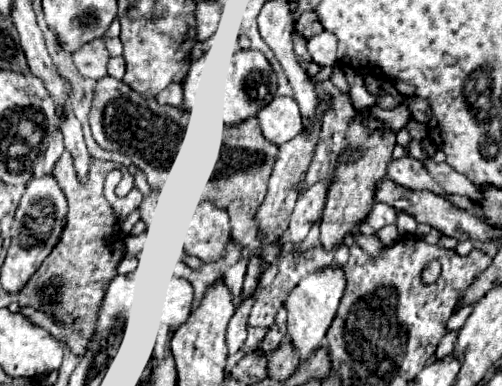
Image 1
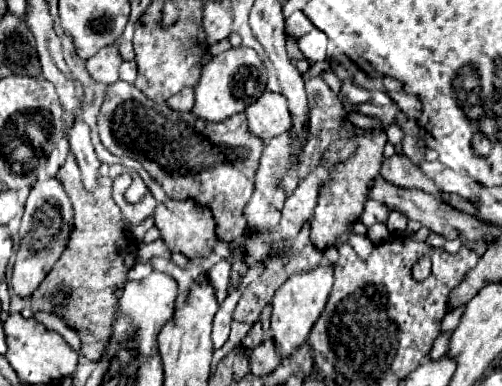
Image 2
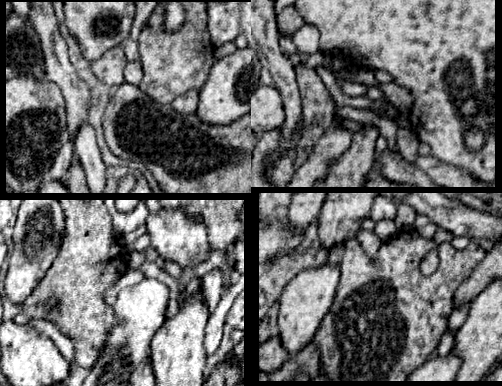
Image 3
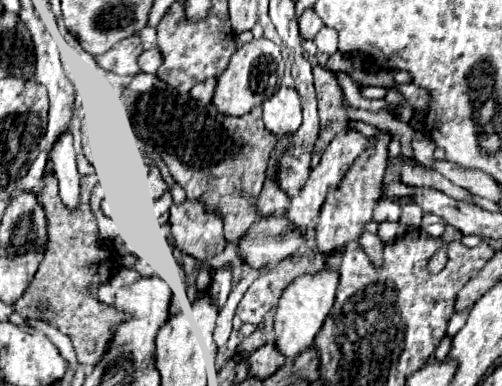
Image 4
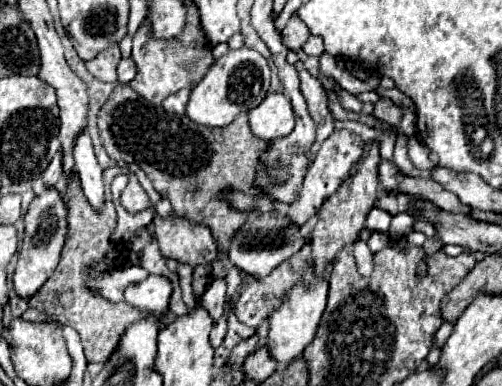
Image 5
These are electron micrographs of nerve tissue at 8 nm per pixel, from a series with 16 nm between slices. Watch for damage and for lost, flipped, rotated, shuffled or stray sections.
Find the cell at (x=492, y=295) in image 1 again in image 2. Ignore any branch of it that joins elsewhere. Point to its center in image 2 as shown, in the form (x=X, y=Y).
(x=485, y=331)

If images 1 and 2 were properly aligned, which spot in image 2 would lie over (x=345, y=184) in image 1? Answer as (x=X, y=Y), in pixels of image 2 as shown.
(x=336, y=181)

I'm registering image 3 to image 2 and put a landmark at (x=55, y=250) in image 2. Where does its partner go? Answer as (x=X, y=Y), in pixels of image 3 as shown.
(x=47, y=256)

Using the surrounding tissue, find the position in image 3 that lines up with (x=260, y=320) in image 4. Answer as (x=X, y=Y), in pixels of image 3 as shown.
(x=265, y=316)

